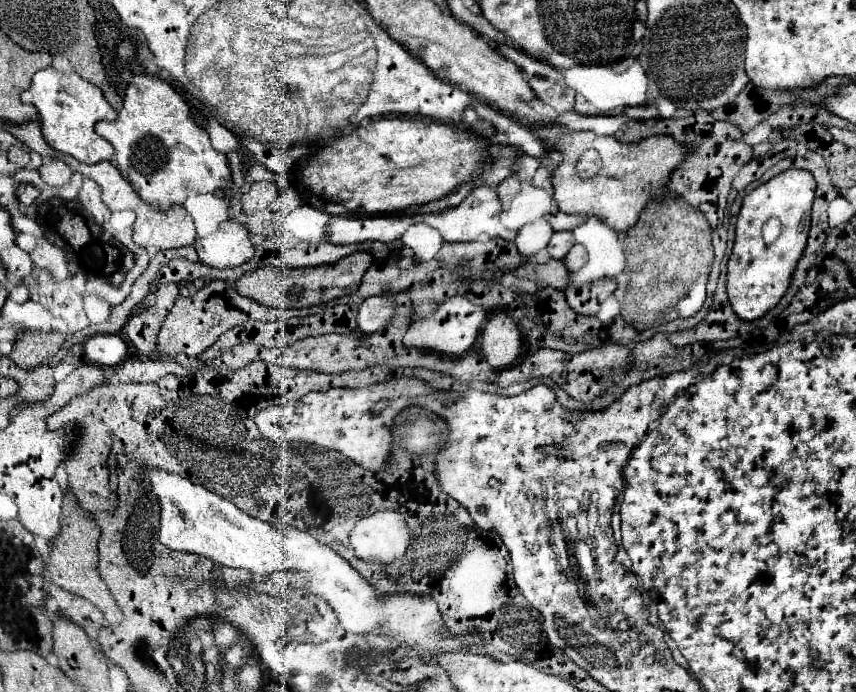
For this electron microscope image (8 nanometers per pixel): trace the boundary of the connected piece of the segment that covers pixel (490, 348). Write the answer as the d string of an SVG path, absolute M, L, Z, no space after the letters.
M493 311L481 331L481 351L495 369L515 363L521 349L517 323L505 311Z

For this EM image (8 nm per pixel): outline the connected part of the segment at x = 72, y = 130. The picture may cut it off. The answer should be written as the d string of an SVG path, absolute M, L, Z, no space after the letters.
M47 67L33 77L33 85L23 93L23 103L37 107L45 141L53 149L73 155L77 161L89 165L111 159L113 145L95 133L95 123L101 119L117 119L117 111L105 101L97 85L81 79L75 71L63 73Z

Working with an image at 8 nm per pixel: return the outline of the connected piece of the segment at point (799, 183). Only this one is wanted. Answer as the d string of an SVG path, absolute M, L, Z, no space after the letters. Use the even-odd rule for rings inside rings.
M787 169L745 195L737 215L733 253L727 263L727 295L733 311L741 319L759 319L785 295L793 269L807 243L813 199L815 179L805 169ZM769 217L777 217L781 221L781 235L775 243L765 245L761 237L761 225Z

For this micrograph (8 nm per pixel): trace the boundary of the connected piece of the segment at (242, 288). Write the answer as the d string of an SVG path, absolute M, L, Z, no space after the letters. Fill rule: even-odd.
M359 251L353 255L347 255L343 259L339 259L333 265L317 265L317 267L297 267L297 269L277 269L277 267L261 267L255 269L253 273L243 275L237 281L237 291L245 297L255 299L261 305L267 307L279 307L279 309L301 309L301 307L311 307L311 305L319 305L319 303L327 303L333 301L337 297L345 297L349 293L353 293L359 287L359 281L363 277L363 273L371 267L373 263L373 255ZM351 273L353 275L353 283L349 287L341 287L339 285L339 277Z

